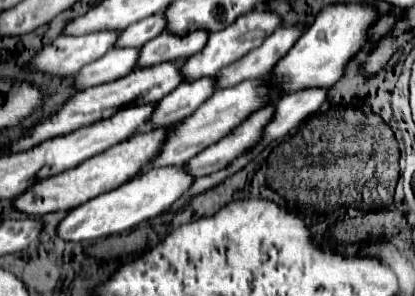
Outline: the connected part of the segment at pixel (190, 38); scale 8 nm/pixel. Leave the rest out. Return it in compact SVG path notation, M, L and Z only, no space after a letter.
M197 28L183 36L173 32L161 32L157 38L153 38L141 48L137 66L143 68L143 64L151 66L151 64L161 64L163 60L179 60L179 56L187 60L207 44L207 38L209 34L203 28Z

